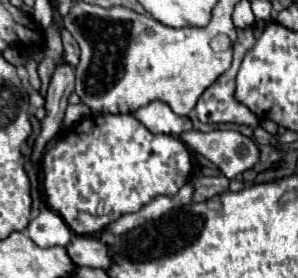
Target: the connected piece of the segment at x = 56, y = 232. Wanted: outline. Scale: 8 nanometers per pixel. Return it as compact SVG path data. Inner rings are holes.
M42 209L36 219L30 221L26 227L28 237L38 245L38 247L54 247L54 245L68 245L72 233L68 225L58 217L58 213L50 209Z

